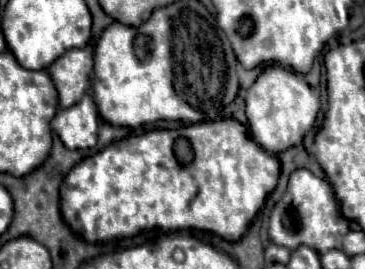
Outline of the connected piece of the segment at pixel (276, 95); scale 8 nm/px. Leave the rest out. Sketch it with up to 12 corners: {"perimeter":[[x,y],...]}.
{"perimeter":[[269,66],[247,90],[251,136],[297,146],[321,110],[303,76]]}

